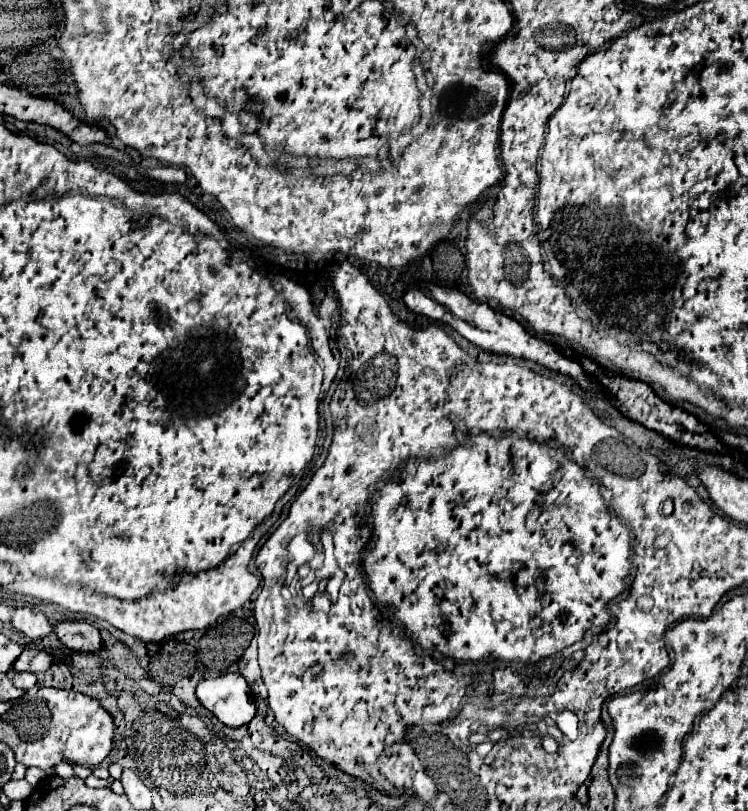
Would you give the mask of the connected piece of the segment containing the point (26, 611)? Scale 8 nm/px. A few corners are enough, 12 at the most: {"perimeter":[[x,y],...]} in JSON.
{"perimeter":[[30,607],[16,609],[12,625],[30,639],[48,637],[54,625]]}

